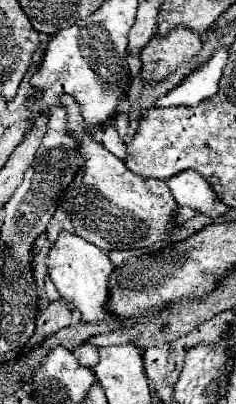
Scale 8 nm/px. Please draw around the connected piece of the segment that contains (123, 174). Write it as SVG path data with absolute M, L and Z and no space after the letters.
M60 95L60 107L68 113L68 131L80 145L78 155L86 161L72 179L72 185L66 187L60 205L50 219L46 229L48 239L54 243L60 231L68 231L84 237L104 251L138 249L166 239L178 213L168 185L160 179L142 179L140 175L128 171L122 159L114 157L104 145L96 143L94 135L86 131L80 105L72 95Z

